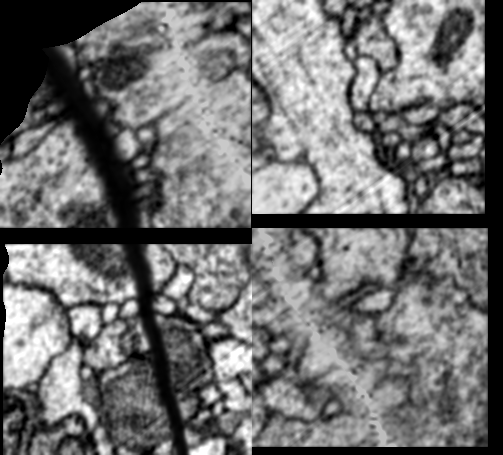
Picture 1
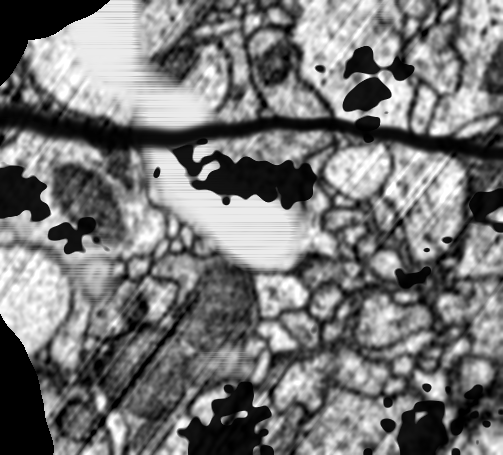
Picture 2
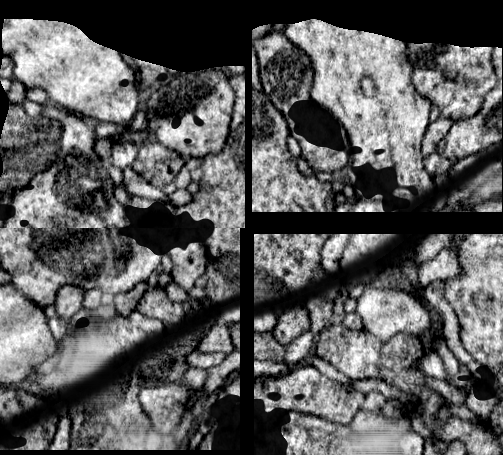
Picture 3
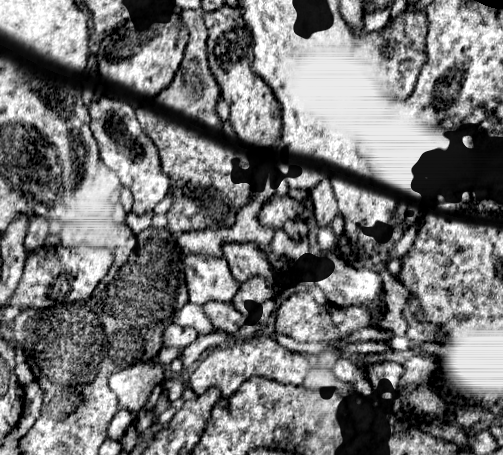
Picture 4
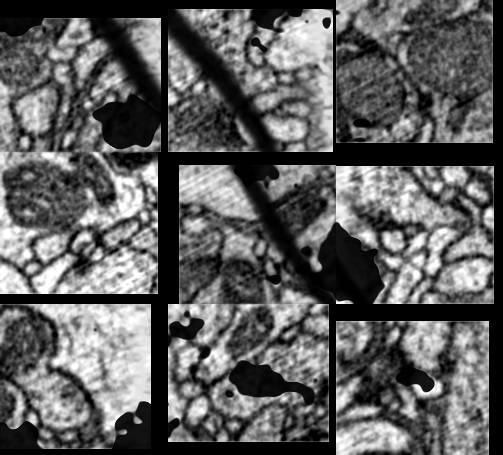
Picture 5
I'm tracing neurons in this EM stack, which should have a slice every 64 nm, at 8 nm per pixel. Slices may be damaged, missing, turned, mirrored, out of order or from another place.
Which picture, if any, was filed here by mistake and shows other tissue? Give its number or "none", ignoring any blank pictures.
none

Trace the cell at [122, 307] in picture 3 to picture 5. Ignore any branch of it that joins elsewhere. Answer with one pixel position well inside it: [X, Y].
[121, 234]

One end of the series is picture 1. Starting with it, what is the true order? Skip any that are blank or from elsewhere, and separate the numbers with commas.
1, 2, 4, 3, 5

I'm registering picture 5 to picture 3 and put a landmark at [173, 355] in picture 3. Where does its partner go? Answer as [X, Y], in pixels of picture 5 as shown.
[38, 55]

